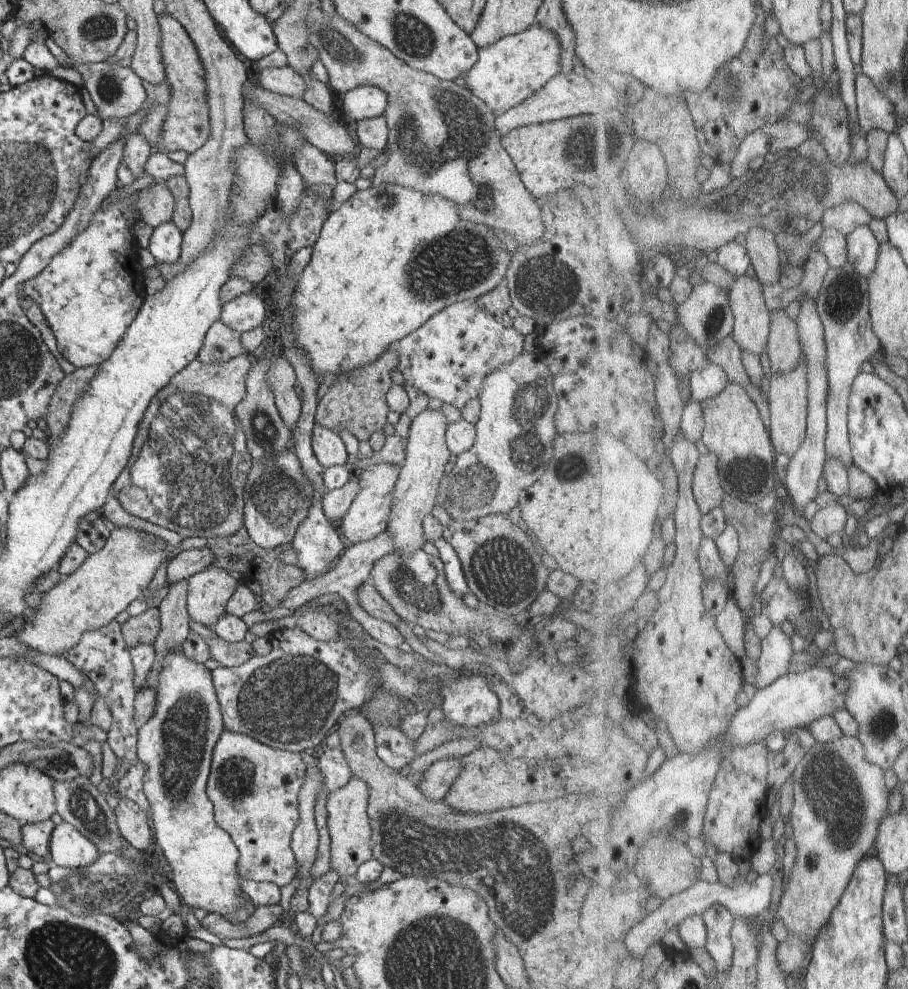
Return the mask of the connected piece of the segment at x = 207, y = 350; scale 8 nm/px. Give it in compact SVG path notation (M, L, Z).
M218 319L206 333L203 347L199 350L198 360L203 363L221 363L240 355L249 354L253 362L257 354L251 354L244 349L240 335L241 333L232 330Z

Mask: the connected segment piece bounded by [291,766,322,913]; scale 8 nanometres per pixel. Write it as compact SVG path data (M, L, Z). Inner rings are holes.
M308 768L305 773L305 781L299 790L299 821L294 829L293 835L291 836L291 847L293 853L295 854L297 872L295 877L300 880L293 897L291 898L291 910L294 913L307 911L309 907L309 888L313 883L313 866L314 861L317 857L317 848L319 845L319 832L317 829L316 819L315 819L315 804L318 792L321 789L320 770L317 768Z

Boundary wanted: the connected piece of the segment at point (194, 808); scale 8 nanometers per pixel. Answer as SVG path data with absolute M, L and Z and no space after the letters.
M182 645L176 647L173 651L165 654L162 657L161 669L158 670L158 684L154 690L157 692L157 702L155 710L152 716L141 726L138 726L137 730L137 758L138 762L143 764L145 768L143 774L143 791L151 804L151 816L150 823L153 827L153 838L155 857L157 861L168 864L173 869L171 886L179 895L182 903L186 907L192 906L193 908L202 908L208 913L216 913L222 915L225 919L234 923L234 920L230 920L229 917L236 915L247 902L246 894L240 889L240 876L238 874L238 859L240 856L238 847L234 844L231 836L215 821L215 812L213 811L213 804L210 797L207 796L207 778L209 777L209 770L211 769L211 759L213 756L213 748L220 738L220 735L224 732L225 726L223 723L223 716L219 700L217 699L217 692L215 691L211 670L206 668L204 663L190 660L182 650Z

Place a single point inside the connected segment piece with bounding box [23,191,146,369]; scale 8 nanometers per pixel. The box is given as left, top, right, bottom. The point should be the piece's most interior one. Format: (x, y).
(91, 291)

